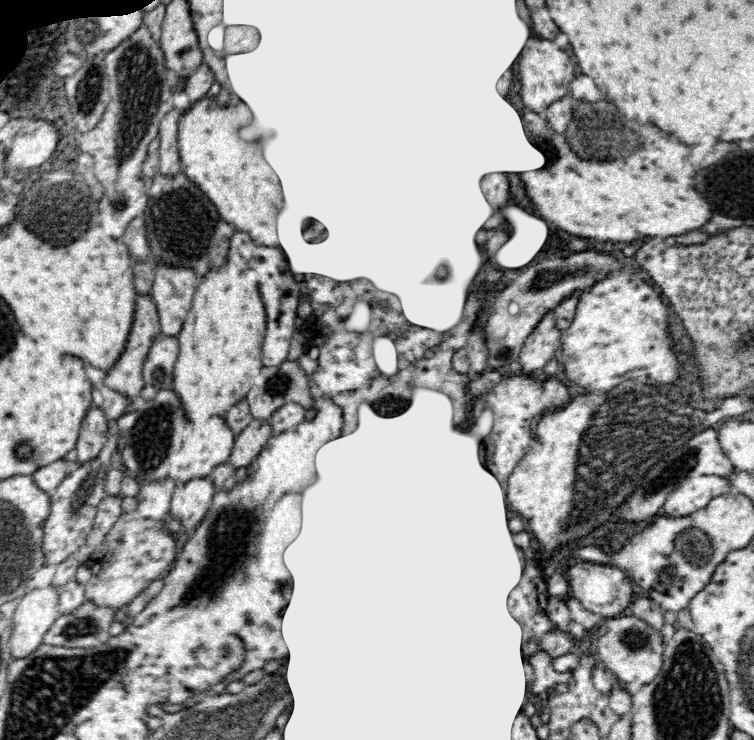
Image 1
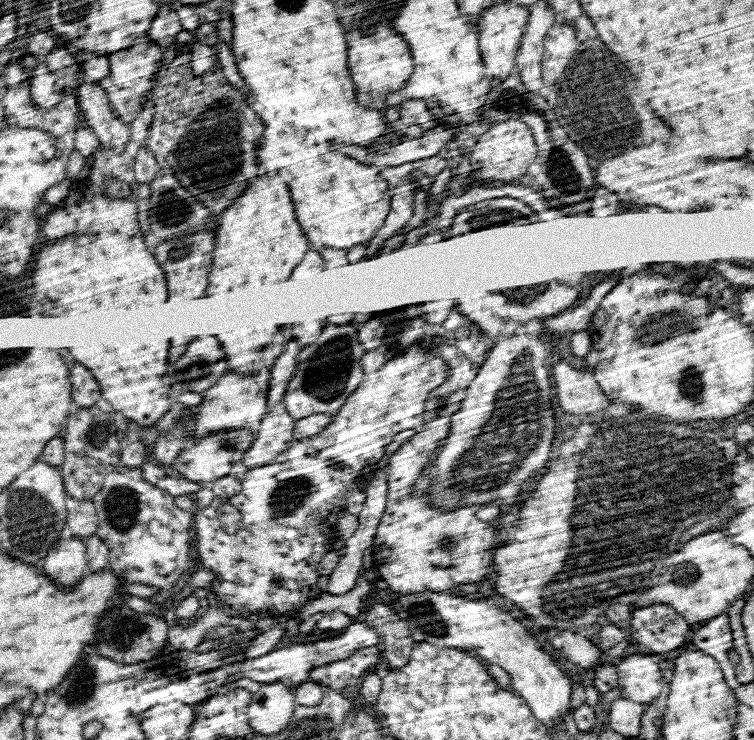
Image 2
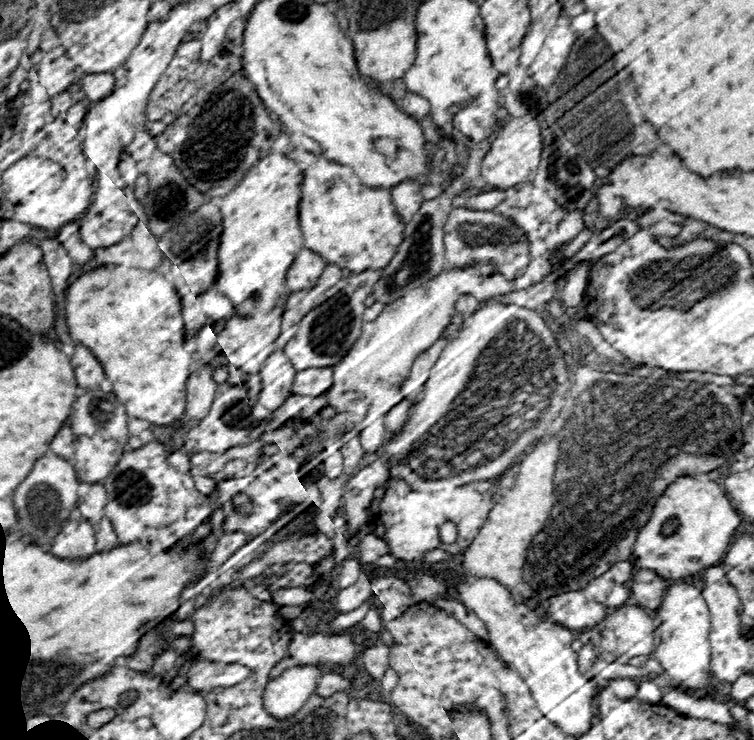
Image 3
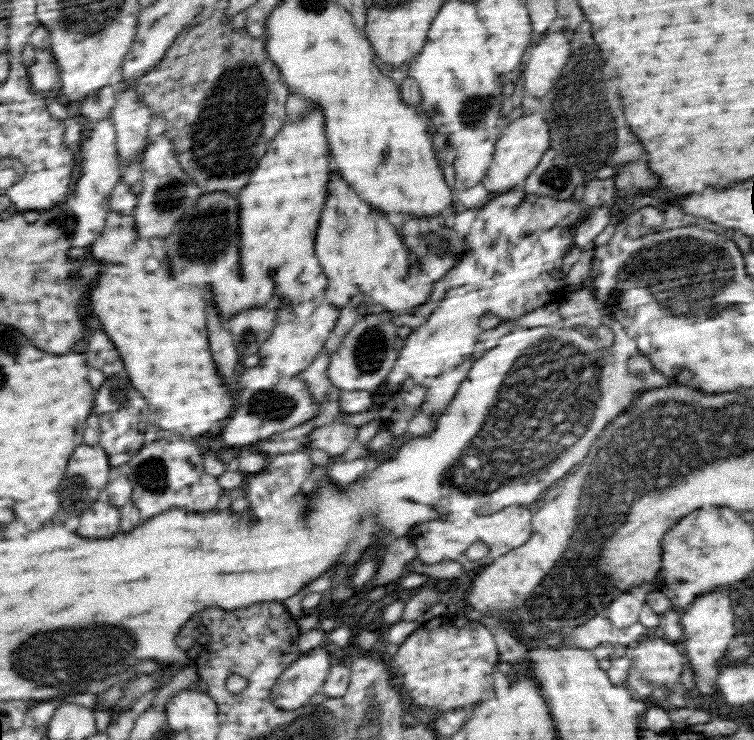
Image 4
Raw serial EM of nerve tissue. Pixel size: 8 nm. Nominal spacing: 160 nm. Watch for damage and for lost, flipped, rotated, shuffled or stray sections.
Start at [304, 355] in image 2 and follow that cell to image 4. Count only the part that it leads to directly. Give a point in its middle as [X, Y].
[366, 355]

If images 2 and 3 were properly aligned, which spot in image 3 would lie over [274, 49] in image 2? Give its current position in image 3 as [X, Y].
[268, 55]

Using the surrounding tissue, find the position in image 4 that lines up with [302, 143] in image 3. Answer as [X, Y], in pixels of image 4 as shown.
[310, 139]

